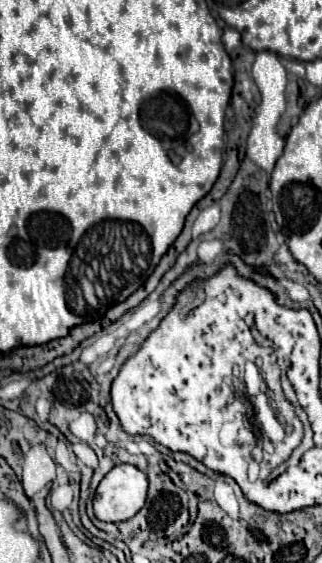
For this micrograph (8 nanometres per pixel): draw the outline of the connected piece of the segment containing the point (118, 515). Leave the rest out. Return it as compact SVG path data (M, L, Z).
M115 465L99 483L93 499L95 507L95 517L101 521L127 521L133 515L139 513L139 509L145 505L147 499L147 475L139 471L135 465Z

